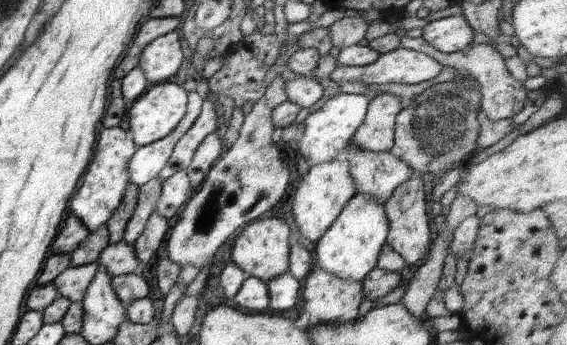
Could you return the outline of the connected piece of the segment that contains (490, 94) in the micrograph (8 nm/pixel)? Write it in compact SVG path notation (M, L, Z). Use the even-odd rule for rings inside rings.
M400 28L394 32L400 38L404 48L426 53L443 66L449 65L458 69L460 74L466 71L477 81L481 93L481 112L492 121L502 121L502 119L513 117L524 109L524 105L528 101L529 91L524 88L524 83L510 75L505 66L505 57L494 48L494 45L472 42L466 50L444 53L432 47L423 37L412 38L407 36L406 32L406 29Z

